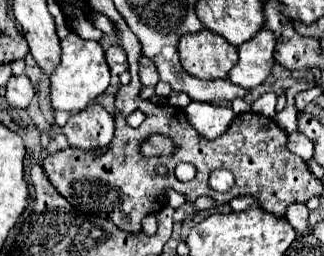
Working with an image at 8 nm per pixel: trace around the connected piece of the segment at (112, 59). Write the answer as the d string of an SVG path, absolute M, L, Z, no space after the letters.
M110 46L106 50L106 62L110 66L110 72L120 76L124 70L128 70L128 60L126 60L126 52L122 46Z

